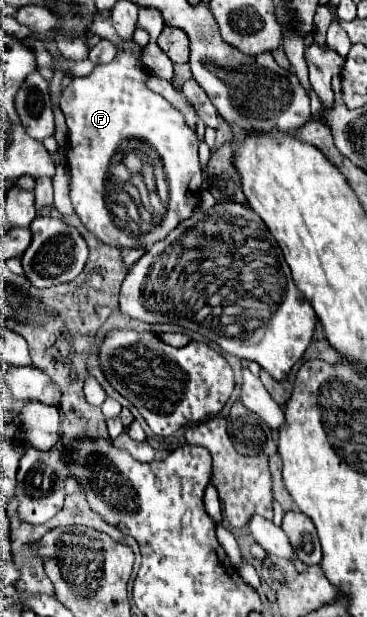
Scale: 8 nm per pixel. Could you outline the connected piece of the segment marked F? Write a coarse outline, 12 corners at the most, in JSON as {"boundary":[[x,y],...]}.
{"boundary":[[128,52],[62,92],[70,202],[106,246],[148,248],[106,202],[114,138],[158,152],[162,240],[198,206],[198,138]]}

